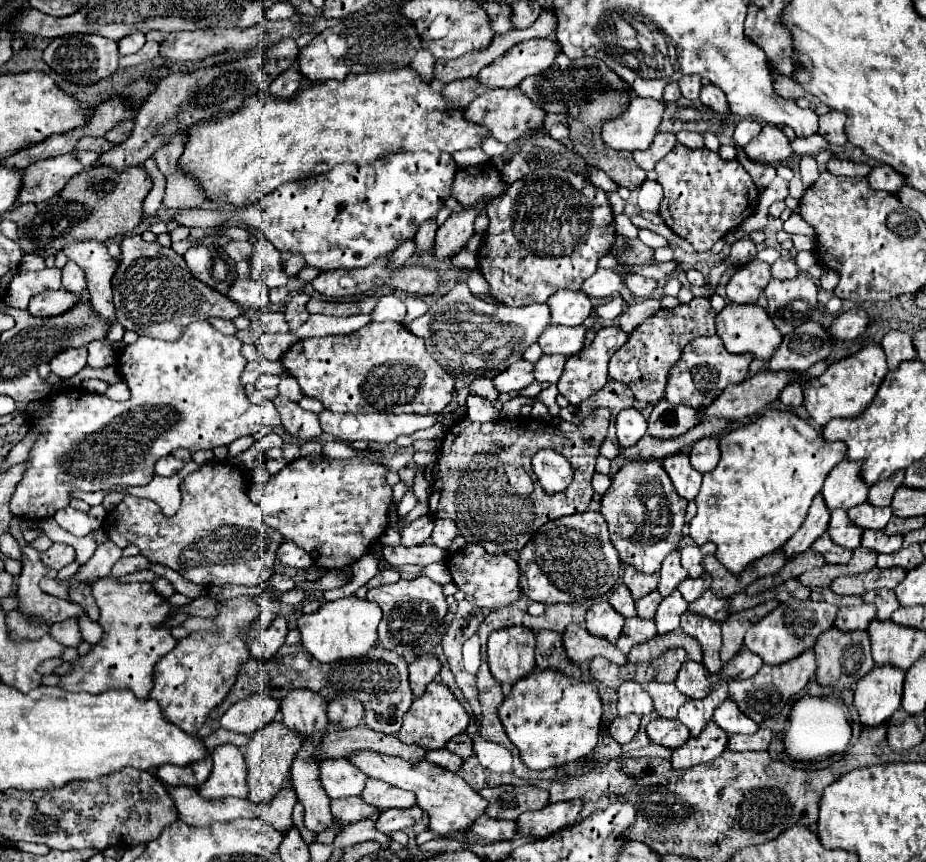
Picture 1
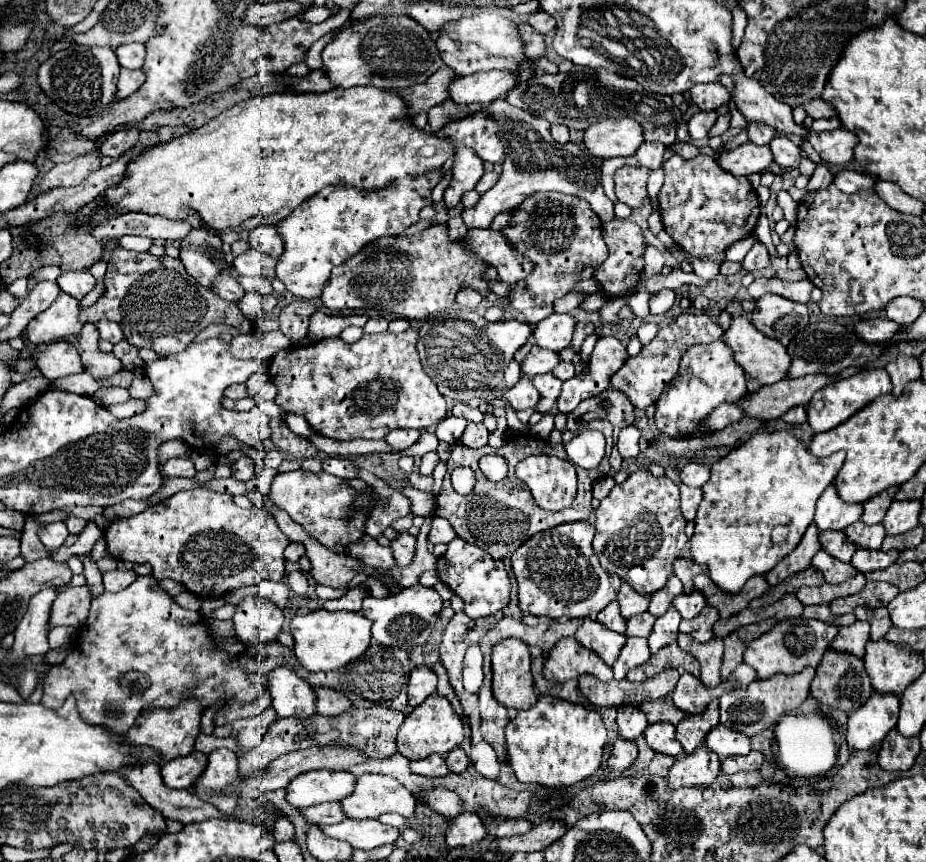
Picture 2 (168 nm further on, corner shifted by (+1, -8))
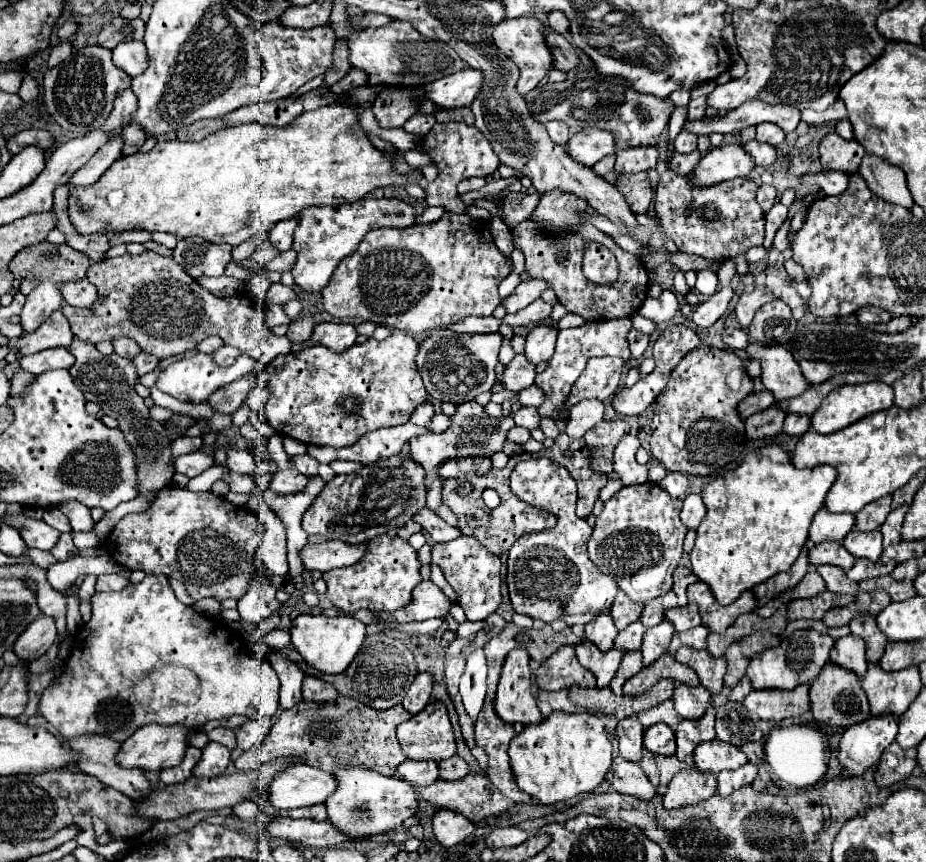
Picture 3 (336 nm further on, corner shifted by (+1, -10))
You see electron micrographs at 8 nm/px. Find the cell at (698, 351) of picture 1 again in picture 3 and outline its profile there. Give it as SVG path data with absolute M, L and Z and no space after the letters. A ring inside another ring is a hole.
M697 347L689 351L681 363L673 369L665 391L655 399L655 415L651 421L651 455L667 469L679 471L695 477L719 477L741 463L745 455L745 425L737 417L737 405L753 391L753 379L747 375L743 361L733 351L723 351L715 347Z

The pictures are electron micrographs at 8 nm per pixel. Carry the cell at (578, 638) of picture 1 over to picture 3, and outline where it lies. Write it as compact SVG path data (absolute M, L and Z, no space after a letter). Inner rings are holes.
M559 647L541 667L535 671L535 683L545 691L561 691L573 685L593 689L595 679L589 669L581 667L575 657L575 647Z

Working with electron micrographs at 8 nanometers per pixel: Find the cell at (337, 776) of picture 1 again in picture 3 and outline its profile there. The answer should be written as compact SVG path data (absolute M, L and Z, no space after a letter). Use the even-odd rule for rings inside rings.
M293 763L285 771L277 771L273 783L269 783L263 793L275 809L289 811L295 807L325 803L327 795L331 795L335 787L337 781L331 773L305 763Z

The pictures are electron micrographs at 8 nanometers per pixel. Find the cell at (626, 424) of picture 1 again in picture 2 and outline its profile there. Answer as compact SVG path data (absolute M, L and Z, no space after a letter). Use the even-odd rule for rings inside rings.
M629 425L629 427L625 427L625 429L619 431L617 449L619 449L619 453L621 453L623 459L639 455L639 439L641 439L641 431L635 425Z

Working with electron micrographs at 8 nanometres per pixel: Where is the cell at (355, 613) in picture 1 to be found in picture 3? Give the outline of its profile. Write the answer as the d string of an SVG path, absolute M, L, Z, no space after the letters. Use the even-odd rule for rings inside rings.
M303 613L291 621L291 641L293 647L301 653L309 667L315 667L321 673L341 673L349 667L353 657L363 645L365 625L355 617L325 617Z

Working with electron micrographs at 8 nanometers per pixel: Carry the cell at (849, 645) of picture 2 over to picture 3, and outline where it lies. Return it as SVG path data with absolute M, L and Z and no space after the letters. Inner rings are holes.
M851 635L837 639L833 645L833 651L831 651L831 663L853 671L857 677L863 677L867 671L865 643Z

